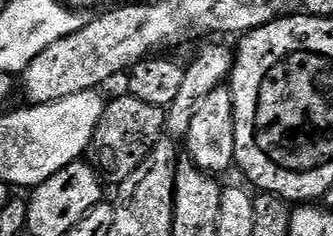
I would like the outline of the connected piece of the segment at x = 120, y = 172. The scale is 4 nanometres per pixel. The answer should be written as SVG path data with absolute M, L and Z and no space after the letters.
M121 94L117 100L109 99L104 105L102 118L94 130L92 141L88 144L86 153L87 163L91 164L105 181L113 180L113 182L119 182L125 180L126 178L130 178L130 174L134 174L134 170L138 170L138 166L142 166L142 162L150 154L150 150L165 135L165 132L165 109L158 106L150 106L150 102L142 102L133 96Z

